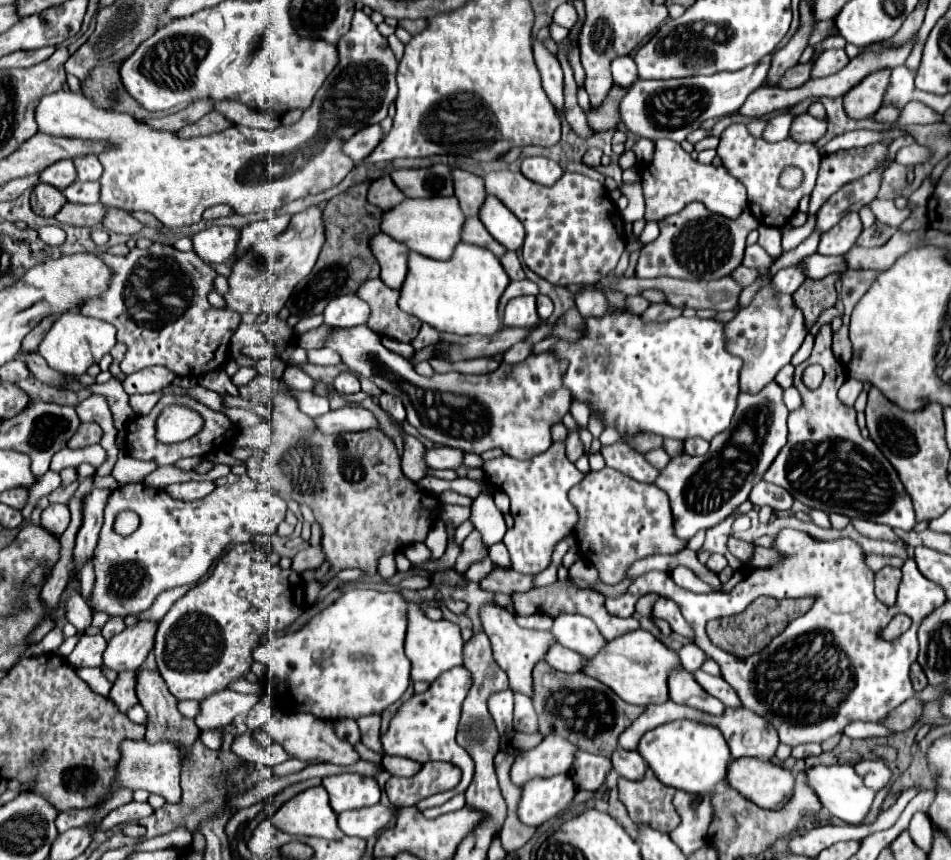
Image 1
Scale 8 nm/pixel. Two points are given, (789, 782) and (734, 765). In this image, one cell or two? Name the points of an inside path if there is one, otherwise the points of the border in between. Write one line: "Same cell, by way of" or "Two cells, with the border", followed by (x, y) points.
Same cell, by way of (762, 777)

